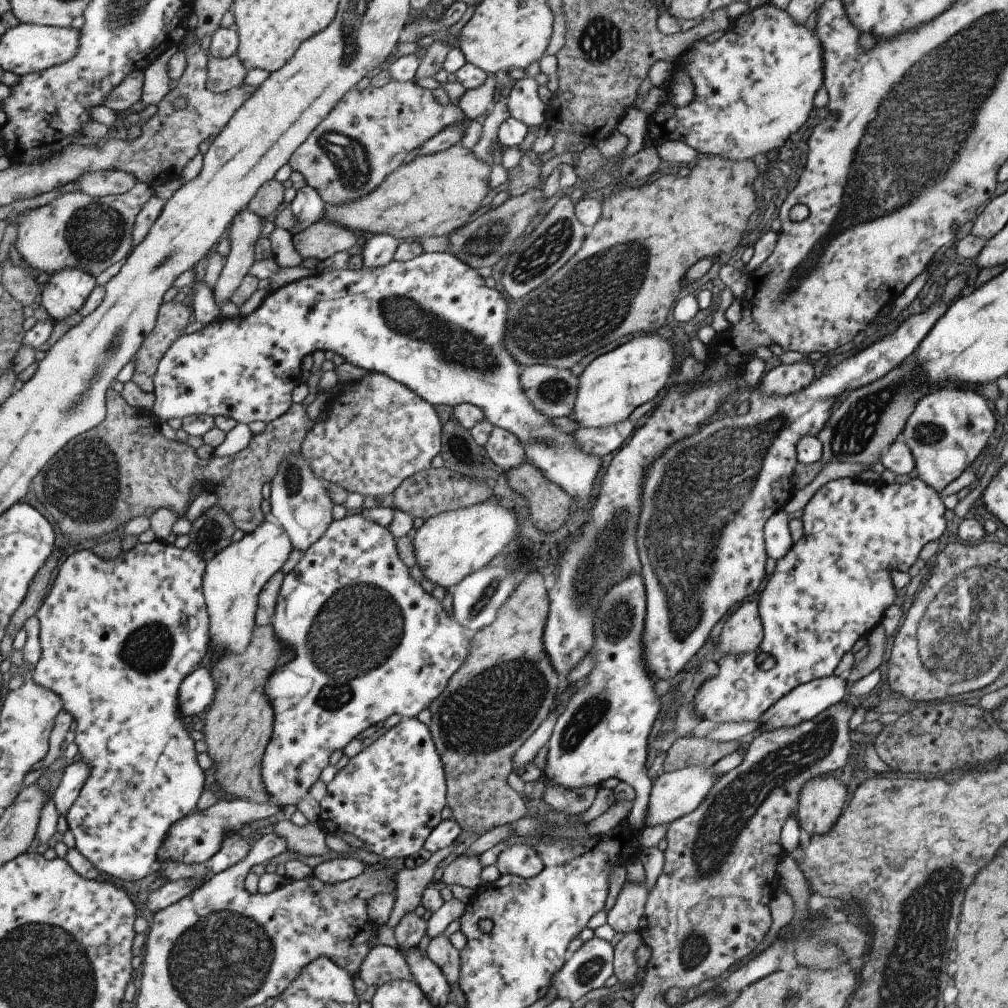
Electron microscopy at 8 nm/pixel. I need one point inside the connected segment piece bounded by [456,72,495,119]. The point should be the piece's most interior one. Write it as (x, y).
(473, 102)

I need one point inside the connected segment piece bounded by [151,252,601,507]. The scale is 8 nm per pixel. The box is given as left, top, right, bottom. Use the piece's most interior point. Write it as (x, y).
(429, 323)

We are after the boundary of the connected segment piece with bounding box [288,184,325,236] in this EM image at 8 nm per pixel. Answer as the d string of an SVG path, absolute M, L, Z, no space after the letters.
M304 185L296 190L294 199L289 203L296 224L288 231L293 236L297 231L313 224L323 218L324 202L316 190L309 185Z

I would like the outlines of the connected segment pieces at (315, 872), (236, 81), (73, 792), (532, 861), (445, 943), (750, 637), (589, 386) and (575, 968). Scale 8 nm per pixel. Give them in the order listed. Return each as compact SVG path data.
M332 854L321 859L321 863L312 868L312 876L324 883L340 883L365 870L368 869L363 861Z
M236 53L226 59L209 56L206 64L204 87L212 93L224 93L243 84L247 69L239 62Z
M83 759L72 762L64 768L59 785L52 793L53 804L58 814L64 815L69 810L87 778L89 769Z
M513 844L494 863L500 875L530 878L543 870L540 854L530 844Z
M439 933L433 937L425 950L425 954L430 958L448 980L448 984L455 982L459 976L460 960L458 950L449 943L448 936Z
M756 601L741 604L725 618L713 655L749 653L762 641L762 624Z
M661 334L635 335L627 343L600 355L591 361L578 376L578 383L575 389L575 398L571 412L568 417L578 424L579 428L599 428L617 424L628 418L629 413L637 406L642 405L647 400L656 398L663 392L665 386L669 384L675 368L676 346L670 346Z
M593 936L582 942L552 976L550 988L555 988L557 997L575 1002L612 975L613 953L609 941Z

